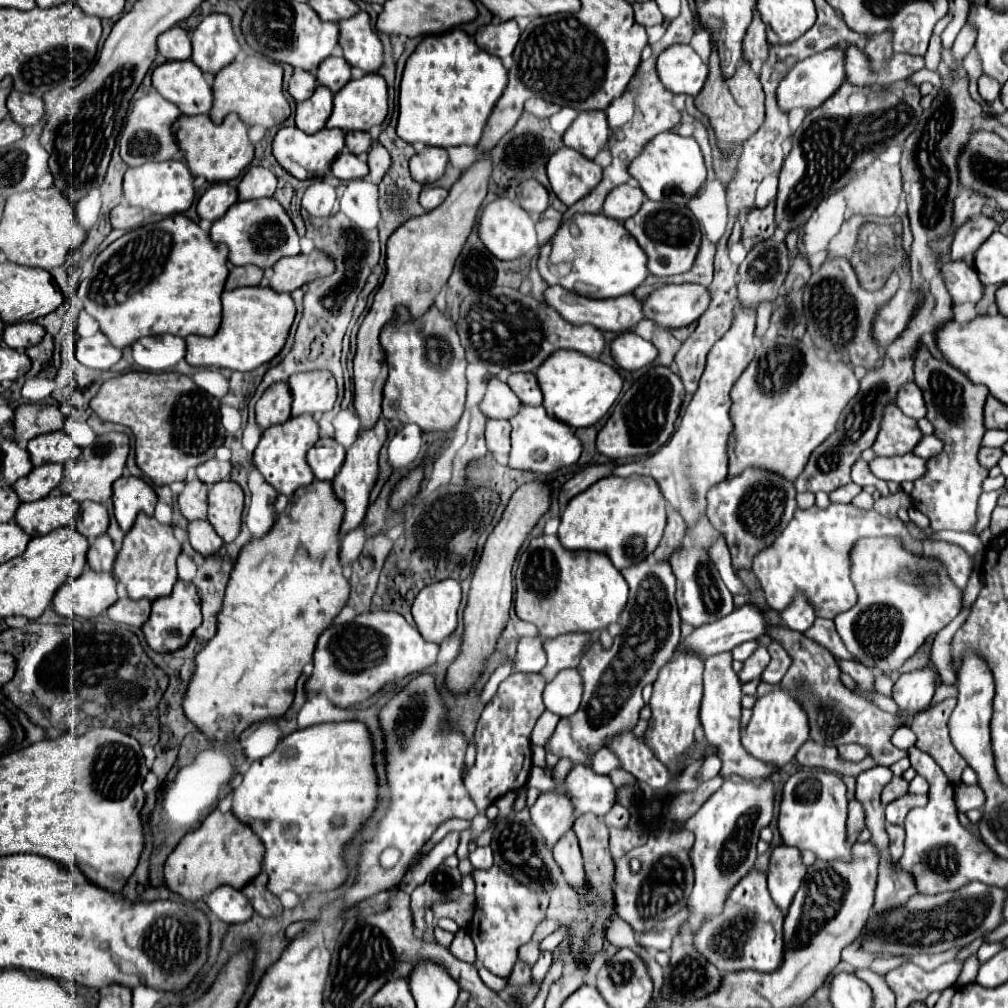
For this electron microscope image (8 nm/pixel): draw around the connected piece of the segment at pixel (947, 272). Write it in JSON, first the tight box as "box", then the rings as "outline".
{"box":[941,262,983,304],"outline":[[[943,262],[941,266],[943,282],[953,298],[953,304],[971,302],[977,304],[983,298],[983,284],[977,278],[975,268],[965,262]]]}

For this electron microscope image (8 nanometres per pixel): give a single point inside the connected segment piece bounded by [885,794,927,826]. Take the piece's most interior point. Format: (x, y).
(896, 811)

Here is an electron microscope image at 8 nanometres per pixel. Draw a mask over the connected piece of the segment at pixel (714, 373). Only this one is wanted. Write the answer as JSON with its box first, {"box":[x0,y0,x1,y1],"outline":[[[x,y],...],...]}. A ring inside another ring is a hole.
{"box":[613,306,757,526],"outline":[[[737,306],[731,330],[711,348],[699,388],[693,394],[681,418],[681,424],[669,438],[669,442],[661,446],[657,454],[647,456],[633,464],[617,466],[613,470],[615,476],[631,476],[631,474],[651,476],[659,484],[669,506],[679,510],[679,514],[685,518],[687,526],[693,526],[699,520],[699,514],[705,512],[707,490],[719,484],[723,478],[727,478],[729,470],[727,442],[729,434],[733,432],[733,422],[729,416],[733,400],[729,392],[755,354],[755,318],[757,318],[755,306]]]}

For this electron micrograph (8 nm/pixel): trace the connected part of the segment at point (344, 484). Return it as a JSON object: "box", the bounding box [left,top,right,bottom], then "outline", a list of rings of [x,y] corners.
{"box":[333,422,387,536],"outline":[[[377,422],[375,428],[361,432],[357,436],[357,440],[353,442],[353,446],[347,450],[343,468],[339,470],[339,474],[333,480],[333,492],[335,492],[337,500],[341,500],[343,506],[345,506],[341,536],[355,530],[365,518],[365,512],[367,512],[367,506],[369,506],[369,492],[379,478],[379,450],[381,450],[385,438],[387,438],[387,428],[385,428],[383,422]]]}

